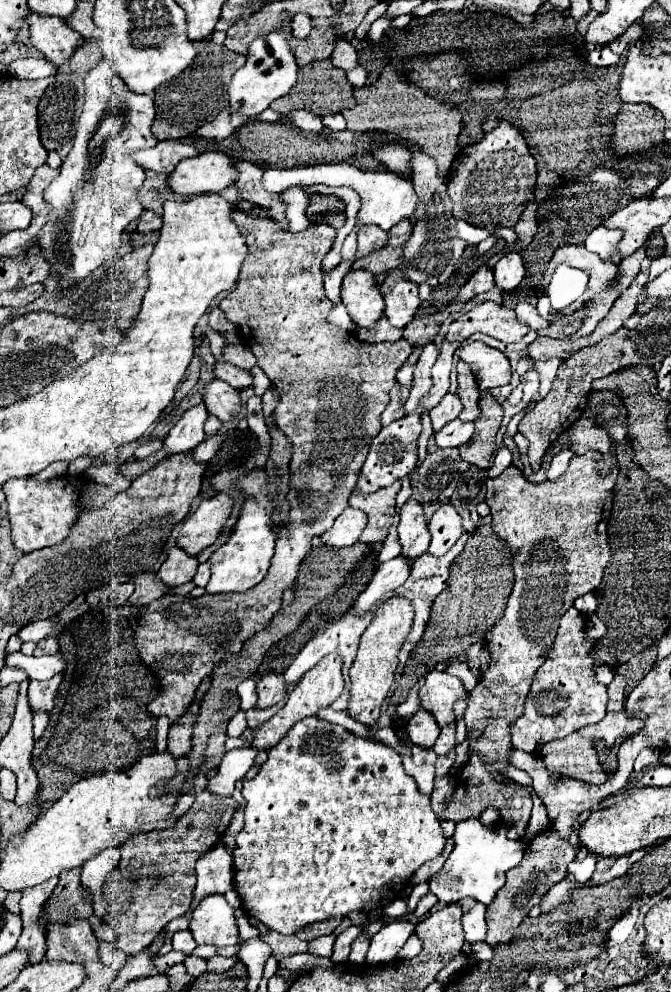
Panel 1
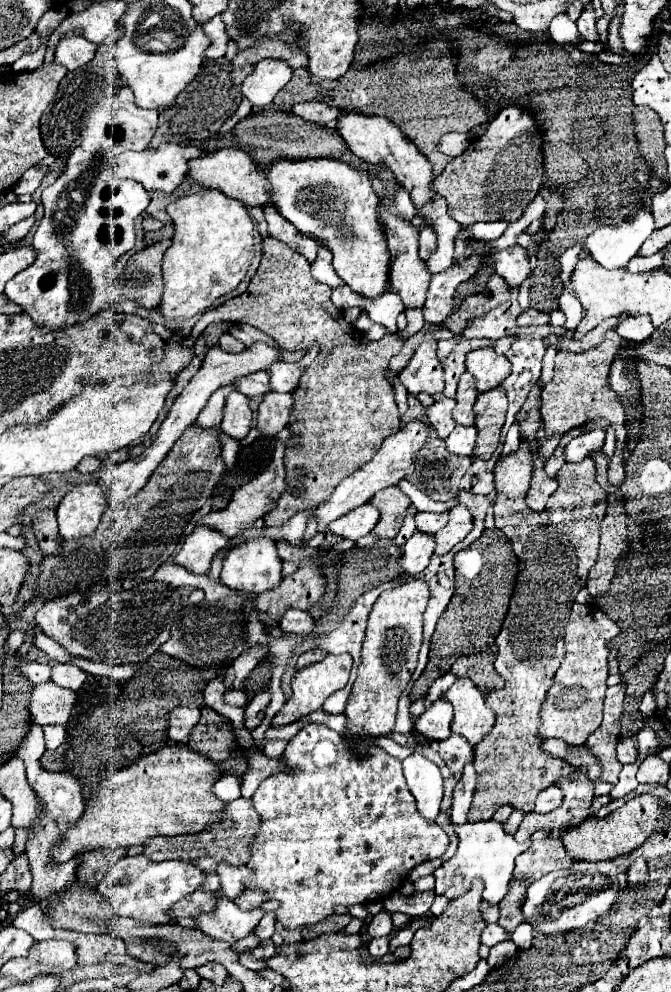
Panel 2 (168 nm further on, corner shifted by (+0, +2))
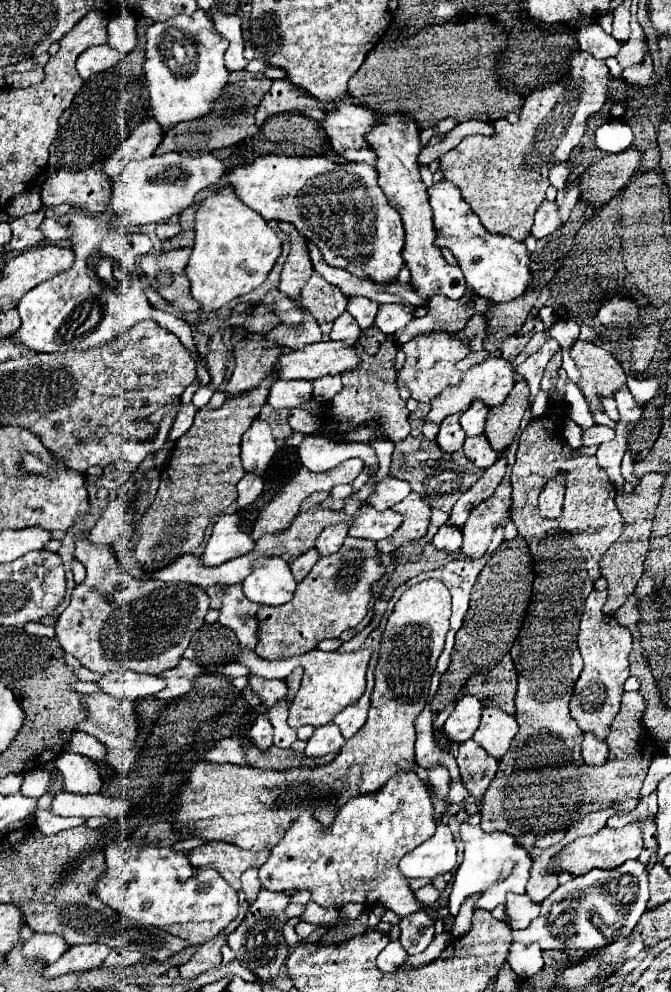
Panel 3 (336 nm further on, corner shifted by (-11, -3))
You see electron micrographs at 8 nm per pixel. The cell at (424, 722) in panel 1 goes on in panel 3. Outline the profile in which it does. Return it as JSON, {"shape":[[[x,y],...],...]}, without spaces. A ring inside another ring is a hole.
{"shape":[[[473,695],[461,697],[457,701],[453,713],[445,721],[443,733],[455,743],[463,743],[463,741],[471,739],[481,721],[481,707],[483,707],[483,703],[477,697],[473,697]]]}

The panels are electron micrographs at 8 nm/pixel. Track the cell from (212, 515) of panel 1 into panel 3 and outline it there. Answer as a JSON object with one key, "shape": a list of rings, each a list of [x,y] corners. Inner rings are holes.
{"shape":[[[347,459],[343,463],[339,463],[337,467],[329,469],[329,471],[321,471],[321,473],[315,473],[315,471],[309,471],[305,467],[299,467],[297,475],[293,475],[285,485],[283,489],[277,491],[275,499],[271,499],[267,505],[263,505],[259,509],[259,515],[253,523],[253,529],[249,533],[249,537],[253,541],[257,541],[259,537],[263,537],[265,533],[277,533],[277,531],[283,531],[285,527],[291,525],[291,521],[295,519],[295,515],[299,513],[299,505],[303,503],[303,499],[307,499],[311,493],[317,493],[317,491],[329,491],[331,487],[335,485],[341,485],[341,483],[351,483],[363,469],[363,461],[361,459]]]}

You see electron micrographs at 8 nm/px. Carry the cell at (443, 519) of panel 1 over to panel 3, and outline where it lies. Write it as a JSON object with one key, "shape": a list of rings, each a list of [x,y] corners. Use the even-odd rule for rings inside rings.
{"shape":[[[489,497],[487,501],[479,503],[473,511],[471,517],[463,523],[461,533],[463,533],[463,545],[461,553],[469,559],[479,559],[493,537],[493,529],[507,521],[511,509],[511,497]]]}

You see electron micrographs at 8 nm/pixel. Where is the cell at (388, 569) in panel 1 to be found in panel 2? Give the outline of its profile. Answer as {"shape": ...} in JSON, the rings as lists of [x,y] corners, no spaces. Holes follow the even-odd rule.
{"shape":[[[414,532],[414,536],[402,546],[402,552],[404,556],[400,558],[400,568],[404,570],[402,578],[410,578],[410,576],[416,576],[420,574],[432,554],[434,554],[434,548],[436,548],[436,540],[432,534],[426,534],[426,532]]]}

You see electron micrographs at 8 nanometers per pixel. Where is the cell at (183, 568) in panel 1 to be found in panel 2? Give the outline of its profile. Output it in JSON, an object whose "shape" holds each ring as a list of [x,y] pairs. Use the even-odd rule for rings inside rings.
{"shape":[[[196,526],[194,532],[184,540],[184,546],[174,562],[194,574],[204,574],[210,570],[214,554],[226,548],[228,542],[230,538],[222,536],[218,530],[210,526]]]}

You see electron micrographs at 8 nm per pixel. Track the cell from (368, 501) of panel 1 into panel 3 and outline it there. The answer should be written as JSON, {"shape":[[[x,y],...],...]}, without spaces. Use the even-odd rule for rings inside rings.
{"shape":[[[409,493],[401,503],[395,503],[391,507],[393,511],[403,515],[403,523],[399,525],[397,533],[377,541],[377,551],[381,553],[391,553],[397,547],[401,547],[405,541],[415,541],[427,533],[429,525],[429,505],[419,497],[419,493]]]}

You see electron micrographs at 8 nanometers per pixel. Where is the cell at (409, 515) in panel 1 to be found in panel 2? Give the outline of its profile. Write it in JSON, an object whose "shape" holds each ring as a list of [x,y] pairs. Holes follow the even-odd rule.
{"shape":[[[418,512],[416,514],[416,528],[420,532],[438,532],[448,522],[448,512],[444,514],[430,514],[430,512]]]}

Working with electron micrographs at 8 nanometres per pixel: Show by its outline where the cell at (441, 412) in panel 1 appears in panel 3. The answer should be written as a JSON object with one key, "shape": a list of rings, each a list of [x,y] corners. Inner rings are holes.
{"shape":[[[451,415],[451,417],[445,417],[441,421],[441,429],[437,433],[437,443],[441,447],[443,453],[455,453],[461,449],[463,441],[465,441],[465,433],[459,425],[459,417],[461,415]]]}

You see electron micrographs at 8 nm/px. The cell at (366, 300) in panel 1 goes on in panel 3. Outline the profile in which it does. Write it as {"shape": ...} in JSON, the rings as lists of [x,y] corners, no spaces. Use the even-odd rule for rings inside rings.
{"shape":[[[263,155],[227,173],[233,193],[261,217],[287,221],[321,249],[323,259],[357,277],[397,281],[403,267],[403,225],[377,185],[377,169],[365,163],[333,163],[325,157]]]}

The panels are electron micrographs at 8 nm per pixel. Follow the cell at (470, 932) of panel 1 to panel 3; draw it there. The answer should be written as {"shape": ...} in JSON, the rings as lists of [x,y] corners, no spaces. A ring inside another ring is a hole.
{"shape":[[[627,861],[621,867],[615,867],[611,871],[603,869],[591,869],[591,873],[585,873],[583,877],[573,877],[565,885],[559,885],[545,901],[543,901],[543,913],[531,921],[527,929],[513,931],[513,941],[517,943],[543,943],[543,949],[595,949],[605,947],[613,943],[619,937],[625,937],[633,931],[639,917],[645,913],[649,901],[649,887],[647,887],[647,869],[639,861]]]}

